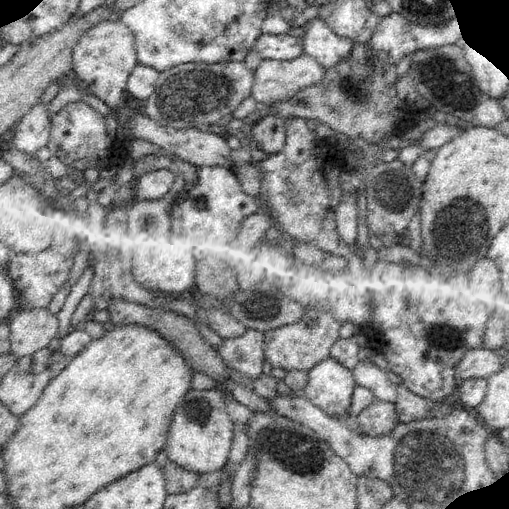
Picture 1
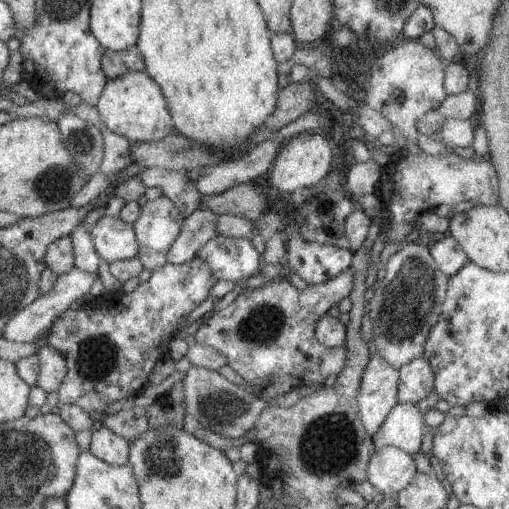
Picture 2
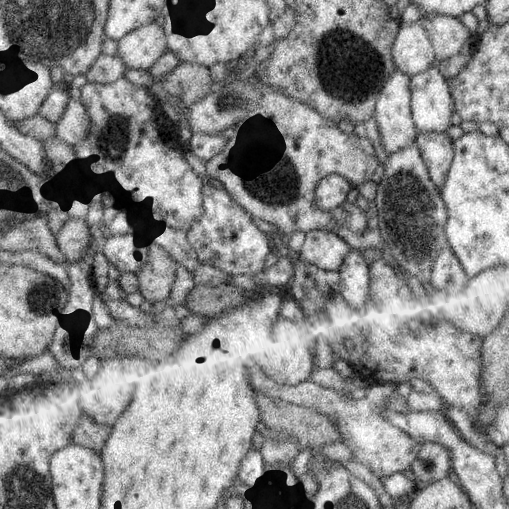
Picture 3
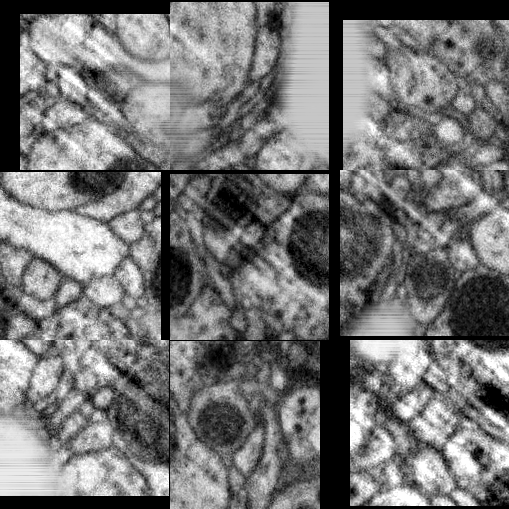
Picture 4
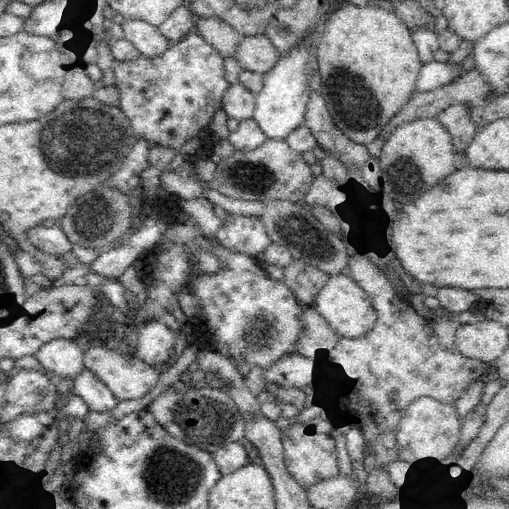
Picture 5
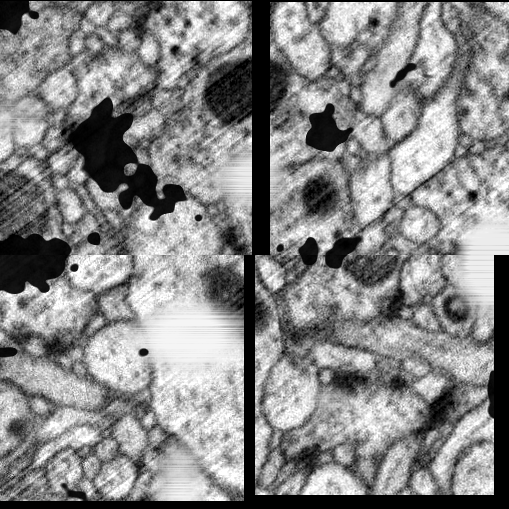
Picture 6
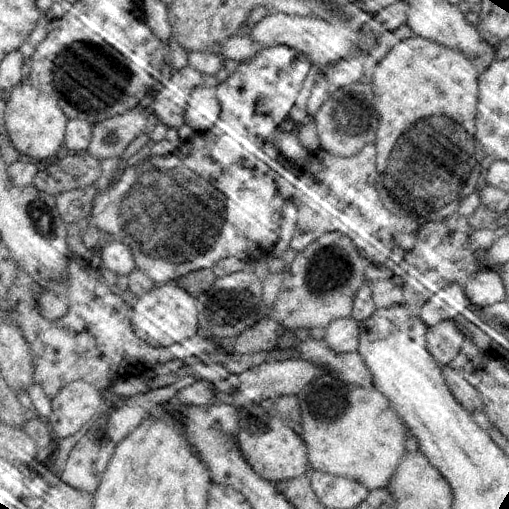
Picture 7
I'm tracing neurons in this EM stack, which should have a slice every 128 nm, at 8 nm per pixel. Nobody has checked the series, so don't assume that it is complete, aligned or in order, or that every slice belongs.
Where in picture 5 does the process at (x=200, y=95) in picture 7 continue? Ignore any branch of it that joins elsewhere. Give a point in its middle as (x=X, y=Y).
(x=155, y=344)

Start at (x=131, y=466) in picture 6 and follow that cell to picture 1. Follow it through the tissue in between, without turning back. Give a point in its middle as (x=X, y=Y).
(x=329, y=385)

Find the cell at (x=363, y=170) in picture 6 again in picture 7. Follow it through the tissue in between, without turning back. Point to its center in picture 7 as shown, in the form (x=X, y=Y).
(x=169, y=105)

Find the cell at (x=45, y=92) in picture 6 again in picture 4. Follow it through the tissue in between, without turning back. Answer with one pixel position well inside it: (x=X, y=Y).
(x=45, y=379)

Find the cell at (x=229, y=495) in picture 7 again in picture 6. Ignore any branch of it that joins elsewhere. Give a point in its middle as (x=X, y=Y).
(x=100, y=258)

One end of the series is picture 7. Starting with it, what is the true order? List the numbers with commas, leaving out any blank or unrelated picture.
7, 4, 5, 1, 2, 3, 6

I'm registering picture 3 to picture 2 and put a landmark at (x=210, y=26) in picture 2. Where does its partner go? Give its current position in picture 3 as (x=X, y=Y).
(x=175, y=479)

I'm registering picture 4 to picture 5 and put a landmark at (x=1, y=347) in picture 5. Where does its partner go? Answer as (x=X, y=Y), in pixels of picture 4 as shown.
(x=381, y=495)

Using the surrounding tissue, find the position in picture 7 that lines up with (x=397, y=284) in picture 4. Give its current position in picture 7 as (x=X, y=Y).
(x=152, y=150)

